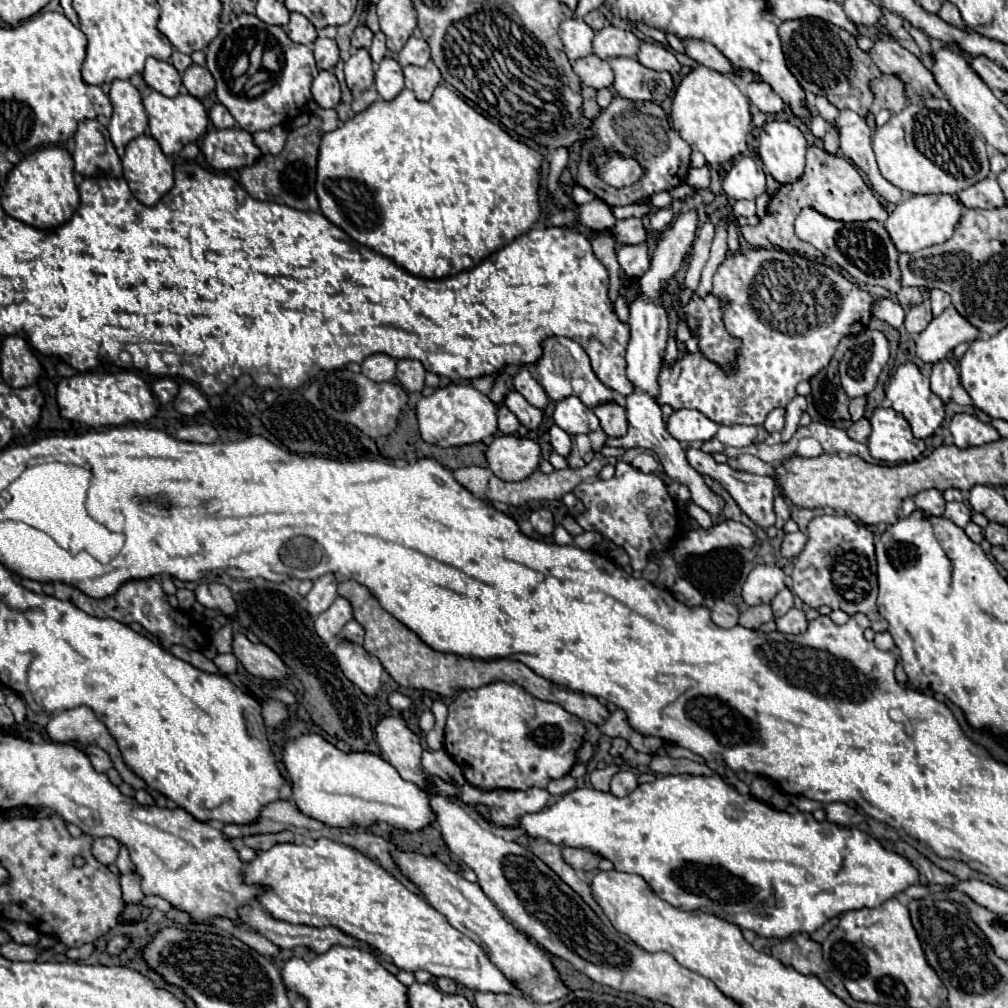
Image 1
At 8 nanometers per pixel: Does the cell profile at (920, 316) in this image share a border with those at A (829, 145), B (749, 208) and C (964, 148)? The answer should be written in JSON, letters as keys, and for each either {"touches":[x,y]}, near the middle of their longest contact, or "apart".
{"A":"apart","B":"apart","C":"apart"}

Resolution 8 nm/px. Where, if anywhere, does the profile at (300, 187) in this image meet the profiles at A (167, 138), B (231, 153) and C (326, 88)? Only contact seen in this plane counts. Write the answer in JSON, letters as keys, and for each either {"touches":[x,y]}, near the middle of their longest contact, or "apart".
{"A":"apart","B":{"touches":[251,165]},"C":{"touches":[326,108]}}

